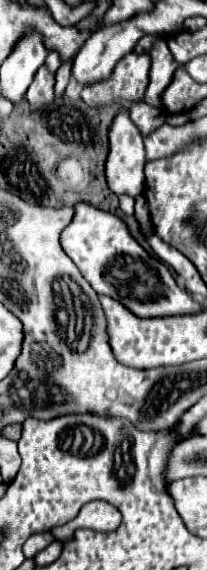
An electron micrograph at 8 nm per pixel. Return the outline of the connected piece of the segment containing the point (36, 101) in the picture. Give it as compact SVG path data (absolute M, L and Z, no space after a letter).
M46 66L36 72L26 100L30 104L30 110L42 110L42 106L50 106L50 102L54 102L54 74L50 74Z

